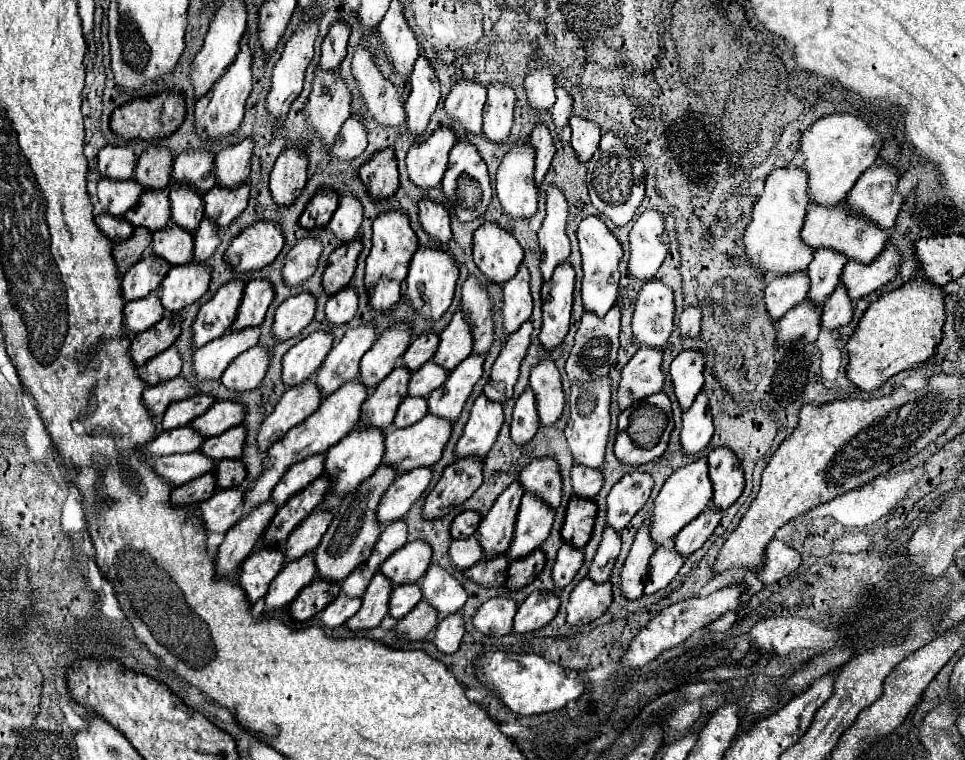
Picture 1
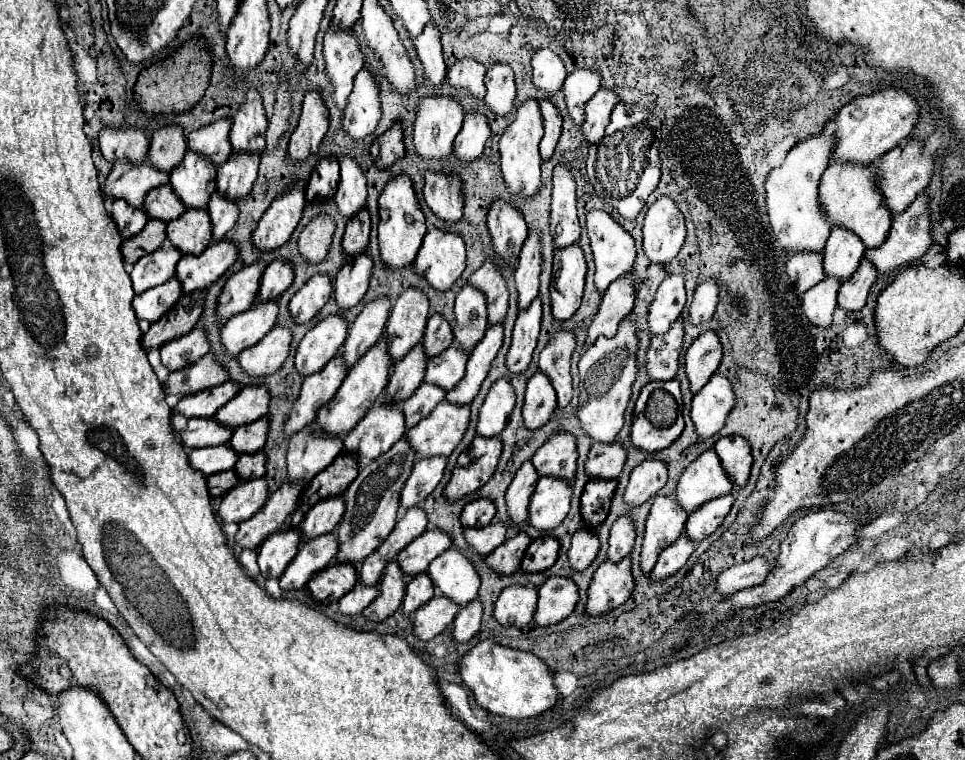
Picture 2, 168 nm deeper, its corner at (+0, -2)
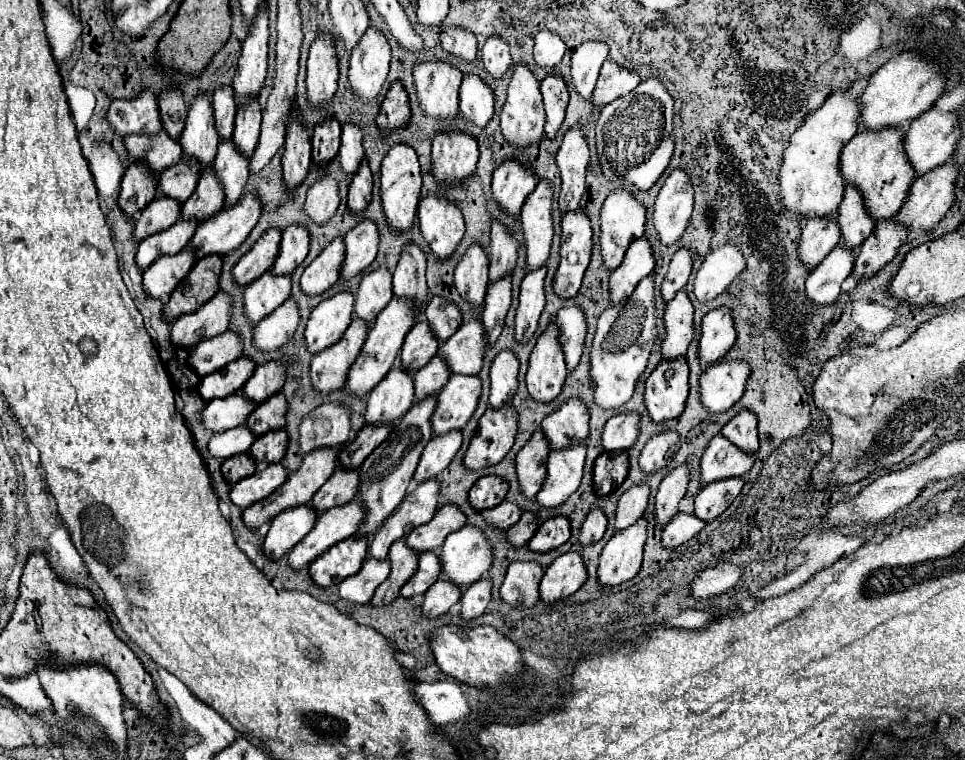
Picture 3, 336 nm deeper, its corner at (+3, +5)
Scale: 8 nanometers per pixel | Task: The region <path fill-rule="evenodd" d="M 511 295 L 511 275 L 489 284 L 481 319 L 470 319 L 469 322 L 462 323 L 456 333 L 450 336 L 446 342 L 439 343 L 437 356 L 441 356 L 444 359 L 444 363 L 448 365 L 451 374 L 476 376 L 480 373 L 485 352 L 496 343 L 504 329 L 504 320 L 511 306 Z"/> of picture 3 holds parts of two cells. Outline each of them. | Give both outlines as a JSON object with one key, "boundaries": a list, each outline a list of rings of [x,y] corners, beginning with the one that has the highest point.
{"boundaries":[[[[511,275],[488,285],[481,312],[487,347],[496,343],[504,329],[504,320],[511,303]]],[[[481,319],[462,323],[446,342],[439,343],[437,356],[444,359],[451,374],[476,376],[480,373],[487,341]]]]}

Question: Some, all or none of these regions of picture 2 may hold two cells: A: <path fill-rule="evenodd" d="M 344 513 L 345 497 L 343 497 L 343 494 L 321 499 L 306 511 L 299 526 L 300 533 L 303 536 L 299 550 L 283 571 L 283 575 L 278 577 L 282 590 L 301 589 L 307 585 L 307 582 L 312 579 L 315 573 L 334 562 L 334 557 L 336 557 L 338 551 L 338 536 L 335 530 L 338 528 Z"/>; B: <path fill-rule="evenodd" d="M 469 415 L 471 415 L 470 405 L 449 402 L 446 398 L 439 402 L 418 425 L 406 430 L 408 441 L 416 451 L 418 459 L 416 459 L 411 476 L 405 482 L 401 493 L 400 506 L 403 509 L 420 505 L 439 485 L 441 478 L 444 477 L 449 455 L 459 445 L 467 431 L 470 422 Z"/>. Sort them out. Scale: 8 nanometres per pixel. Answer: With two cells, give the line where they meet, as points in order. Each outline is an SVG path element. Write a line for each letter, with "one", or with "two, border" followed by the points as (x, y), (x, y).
A: two, border (334, 531), (325, 532), (307, 541), (303, 540)
B: two, border (418, 458), (436, 455), (443, 455), (447, 458)

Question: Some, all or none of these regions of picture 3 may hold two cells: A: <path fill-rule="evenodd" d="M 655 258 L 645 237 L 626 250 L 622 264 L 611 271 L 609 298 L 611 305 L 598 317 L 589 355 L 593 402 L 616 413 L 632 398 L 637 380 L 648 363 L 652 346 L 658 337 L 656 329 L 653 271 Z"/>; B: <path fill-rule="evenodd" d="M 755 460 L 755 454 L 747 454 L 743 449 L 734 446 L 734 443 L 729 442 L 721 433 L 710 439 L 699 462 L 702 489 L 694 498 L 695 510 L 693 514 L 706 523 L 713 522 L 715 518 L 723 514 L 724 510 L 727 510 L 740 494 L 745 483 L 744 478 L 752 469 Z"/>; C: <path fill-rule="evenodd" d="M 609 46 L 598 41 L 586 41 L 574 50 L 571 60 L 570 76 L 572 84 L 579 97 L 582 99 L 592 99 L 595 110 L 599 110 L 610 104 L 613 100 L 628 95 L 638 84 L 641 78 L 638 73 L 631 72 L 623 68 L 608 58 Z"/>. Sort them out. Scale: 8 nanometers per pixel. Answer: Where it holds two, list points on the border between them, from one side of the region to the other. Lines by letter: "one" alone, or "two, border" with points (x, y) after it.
A: two, border (651, 274), (648, 274), (624, 301), (617, 305), (610, 305)
B: two, border (743, 478), (727, 477), (718, 481), (711, 481), (702, 487)
C: two, border (608, 59), (599, 69), (592, 91), (592, 98)

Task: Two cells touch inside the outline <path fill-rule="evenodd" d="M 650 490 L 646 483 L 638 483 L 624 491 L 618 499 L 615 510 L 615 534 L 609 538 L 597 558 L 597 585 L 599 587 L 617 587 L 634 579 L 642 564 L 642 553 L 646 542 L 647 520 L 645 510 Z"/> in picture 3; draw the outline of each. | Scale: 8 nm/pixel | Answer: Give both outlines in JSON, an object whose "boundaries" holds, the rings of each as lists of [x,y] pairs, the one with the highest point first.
{"boundaries":[[[[638,483],[624,491],[615,510],[615,532],[620,532],[645,517],[650,490],[646,483]]],[[[639,518],[638,522],[620,532],[615,532],[597,558],[597,585],[599,587],[617,587],[634,579],[642,564],[642,553],[646,542],[647,520]]]]}

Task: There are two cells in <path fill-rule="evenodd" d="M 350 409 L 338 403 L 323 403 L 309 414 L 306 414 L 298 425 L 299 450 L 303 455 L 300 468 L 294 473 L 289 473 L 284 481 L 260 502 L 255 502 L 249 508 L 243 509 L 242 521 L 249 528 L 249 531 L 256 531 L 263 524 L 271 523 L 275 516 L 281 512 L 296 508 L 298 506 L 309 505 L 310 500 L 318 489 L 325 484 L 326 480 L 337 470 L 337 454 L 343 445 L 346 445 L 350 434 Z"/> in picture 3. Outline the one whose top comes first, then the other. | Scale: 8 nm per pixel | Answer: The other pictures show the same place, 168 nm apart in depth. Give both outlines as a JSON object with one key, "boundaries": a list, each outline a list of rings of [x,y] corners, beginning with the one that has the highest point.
{"boundaries":[[[[323,403],[306,414],[298,425],[300,454],[346,445],[351,432],[350,413],[344,405]]],[[[343,446],[320,448],[303,455],[300,468],[294,473],[289,473],[284,484],[278,486],[278,488],[276,488],[272,494],[269,494],[268,497],[264,498],[264,500],[255,502],[249,508],[243,509],[242,521],[247,528],[249,528],[249,531],[256,531],[257,528],[260,528],[263,524],[271,523],[275,516],[278,516],[281,512],[290,510],[290,508],[309,505],[314,494],[318,492],[318,489],[323,486],[326,480],[337,470],[337,454],[341,448],[343,448]]]]}

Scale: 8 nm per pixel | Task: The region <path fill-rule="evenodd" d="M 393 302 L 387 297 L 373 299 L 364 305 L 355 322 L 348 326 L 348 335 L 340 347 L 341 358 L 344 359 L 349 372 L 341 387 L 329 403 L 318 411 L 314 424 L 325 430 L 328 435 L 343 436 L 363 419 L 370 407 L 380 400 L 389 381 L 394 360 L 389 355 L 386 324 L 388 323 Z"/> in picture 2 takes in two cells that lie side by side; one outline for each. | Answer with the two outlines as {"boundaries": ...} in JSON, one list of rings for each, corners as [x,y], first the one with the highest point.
{"boundaries":[[[[387,297],[373,299],[364,305],[355,322],[348,326],[348,335],[340,347],[341,358],[346,367],[351,368],[360,357],[376,345],[383,332],[386,332],[393,302]]],[[[383,332],[376,345],[373,345],[367,353],[364,353],[363,357],[360,357],[360,360],[349,368],[345,380],[333,399],[318,411],[318,415],[314,419],[314,424],[320,430],[325,430],[328,435],[349,434],[349,431],[363,419],[370,407],[383,397],[392,366],[394,366],[394,360],[389,355],[387,338],[387,333]]]]}

